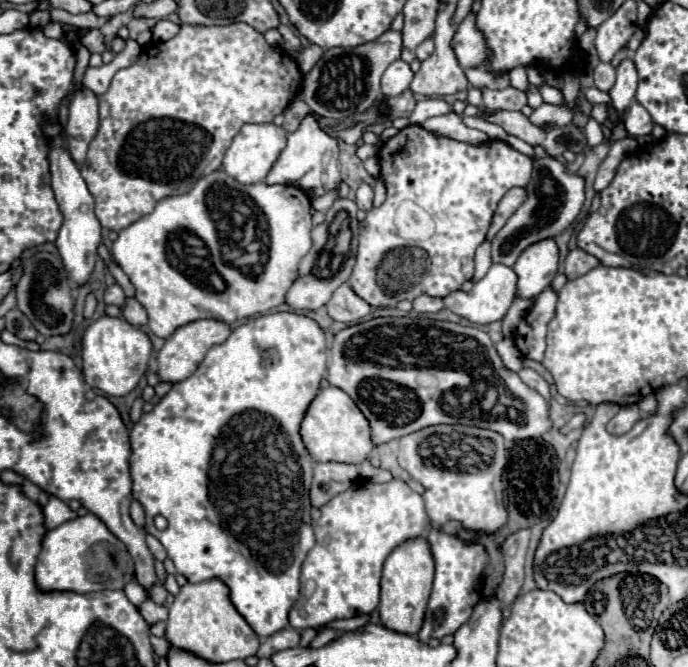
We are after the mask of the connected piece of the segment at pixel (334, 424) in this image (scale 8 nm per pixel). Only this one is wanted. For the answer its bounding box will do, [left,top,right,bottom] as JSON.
[302,386,374,464]

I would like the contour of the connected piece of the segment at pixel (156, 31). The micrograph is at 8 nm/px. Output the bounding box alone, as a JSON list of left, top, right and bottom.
[152,20,180,42]

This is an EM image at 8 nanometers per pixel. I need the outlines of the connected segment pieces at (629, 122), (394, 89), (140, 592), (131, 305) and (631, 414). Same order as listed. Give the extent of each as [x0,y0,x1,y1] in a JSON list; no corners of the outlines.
[[624,102,652,136],[382,60,412,96],[124,582,146,608],[122,298,148,328],[608,404,642,434]]

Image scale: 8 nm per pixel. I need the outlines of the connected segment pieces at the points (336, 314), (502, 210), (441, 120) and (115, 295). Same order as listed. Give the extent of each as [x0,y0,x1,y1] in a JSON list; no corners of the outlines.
[[326,284,370,322],[488,188,526,240],[422,112,488,144],[104,284,124,306]]

